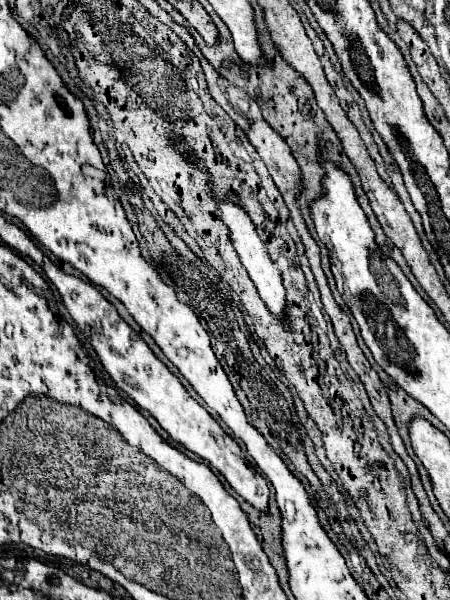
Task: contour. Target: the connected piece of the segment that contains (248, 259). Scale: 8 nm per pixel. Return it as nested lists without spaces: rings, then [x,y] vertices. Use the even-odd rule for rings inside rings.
[[[233,220],[233,224],[227,224],[227,228],[229,228],[231,244],[233,244],[233,248],[235,248],[237,256],[239,256],[239,260],[241,260],[241,264],[245,266],[249,278],[253,280],[253,284],[255,284],[261,300],[265,302],[267,310],[273,314],[273,318],[275,318],[287,332],[291,332],[293,328],[291,328],[291,324],[289,324],[287,318],[285,318],[287,300],[285,300],[285,286],[283,286],[283,280],[281,280],[281,272],[277,270],[275,262],[269,258],[267,246],[265,246],[263,240],[259,238],[253,222],[251,222],[251,220]]]

